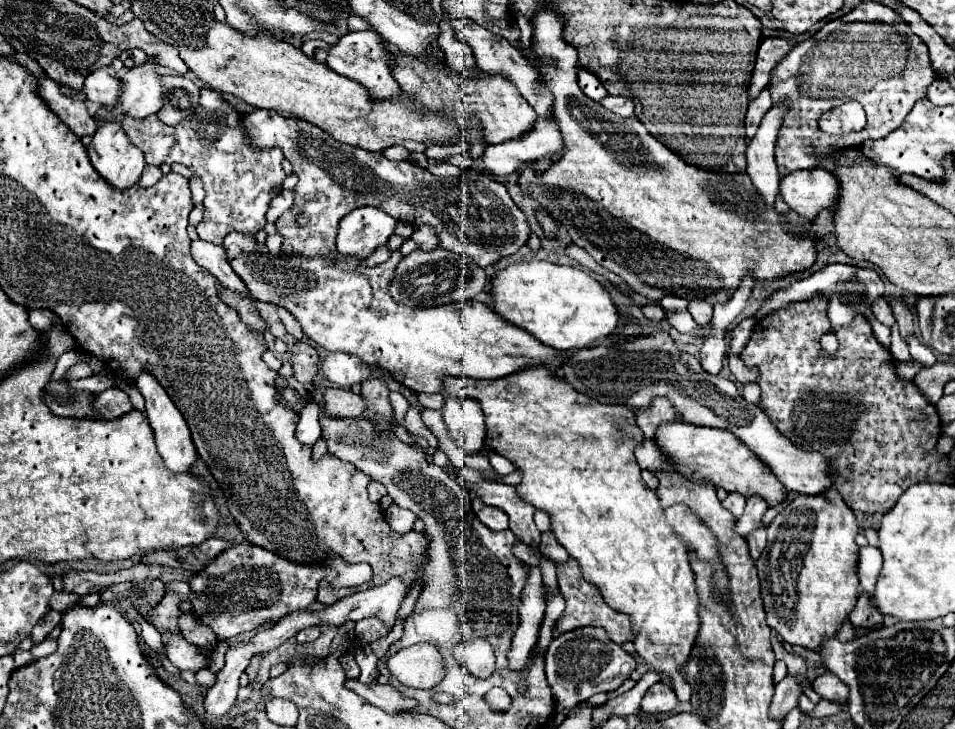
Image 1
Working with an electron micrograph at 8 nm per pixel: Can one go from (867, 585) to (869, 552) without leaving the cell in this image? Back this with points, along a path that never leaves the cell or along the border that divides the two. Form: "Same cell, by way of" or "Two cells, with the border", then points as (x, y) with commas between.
Same cell, by way of (870, 569)

